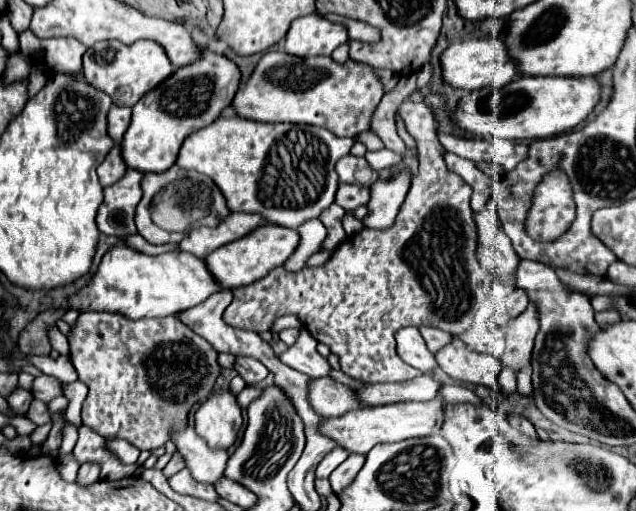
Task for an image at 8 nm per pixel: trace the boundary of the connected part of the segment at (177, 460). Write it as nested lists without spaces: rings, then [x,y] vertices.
[[[173,453],[171,459],[169,459],[169,463],[165,465],[163,473],[165,473],[165,477],[171,477],[171,475],[175,475],[177,471],[181,471],[183,467],[185,467],[185,463],[181,461],[181,455],[179,455],[179,453]]]

